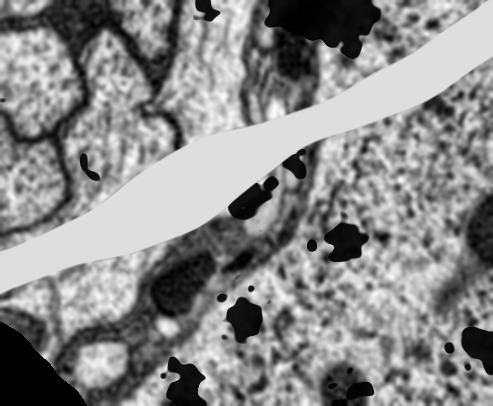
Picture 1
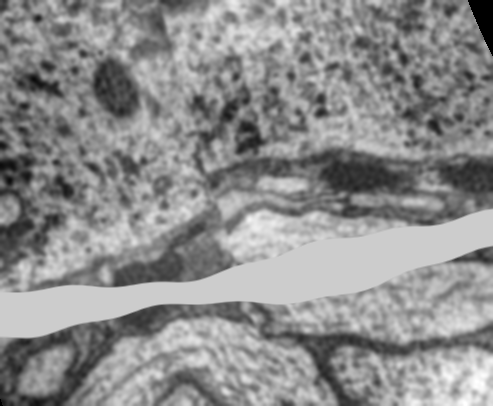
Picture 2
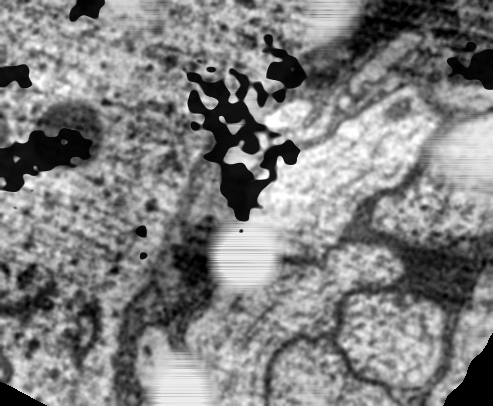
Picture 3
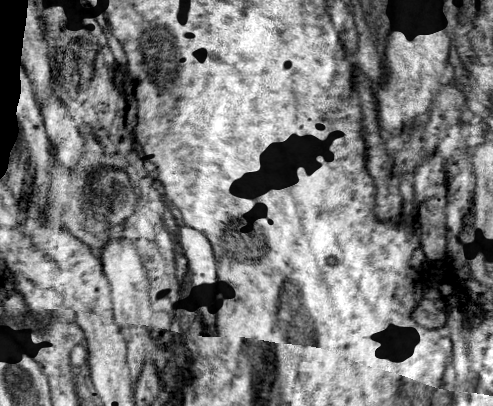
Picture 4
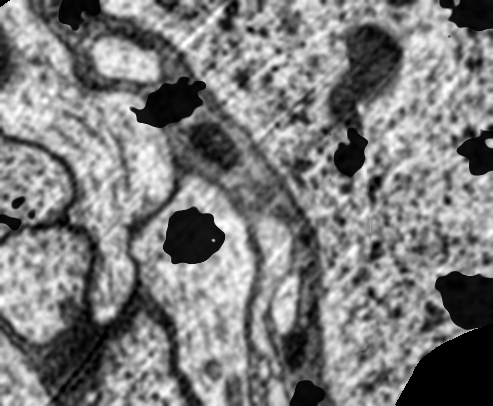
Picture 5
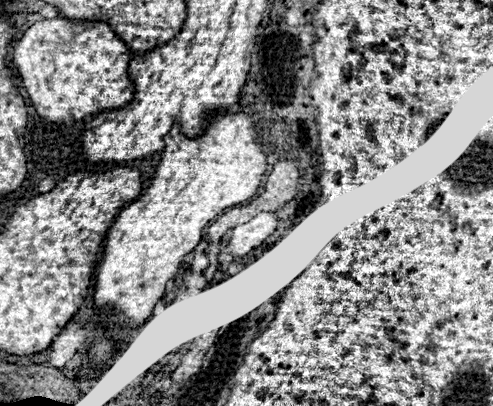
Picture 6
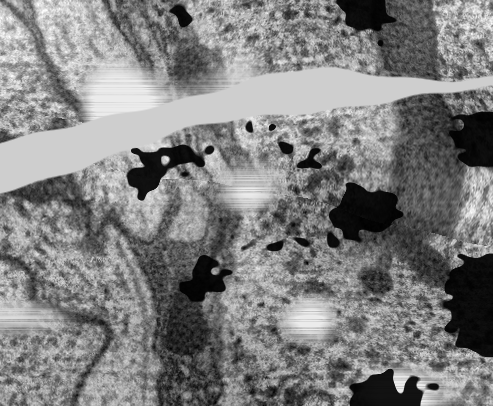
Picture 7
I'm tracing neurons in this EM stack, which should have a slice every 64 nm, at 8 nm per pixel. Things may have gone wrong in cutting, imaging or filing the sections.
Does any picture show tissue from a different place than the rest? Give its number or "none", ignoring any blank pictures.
4

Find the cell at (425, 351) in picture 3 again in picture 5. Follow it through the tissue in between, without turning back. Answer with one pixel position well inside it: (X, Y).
(37, 278)

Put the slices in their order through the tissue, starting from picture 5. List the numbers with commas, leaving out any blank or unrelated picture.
5, 3, 6, 1, 2, 7

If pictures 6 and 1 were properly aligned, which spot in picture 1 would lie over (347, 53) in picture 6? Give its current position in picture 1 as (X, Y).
(224, 351)

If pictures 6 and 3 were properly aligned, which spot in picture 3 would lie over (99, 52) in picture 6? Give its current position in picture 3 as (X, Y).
(369, 343)

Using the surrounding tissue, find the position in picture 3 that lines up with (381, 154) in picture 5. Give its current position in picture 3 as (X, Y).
(144, 68)

